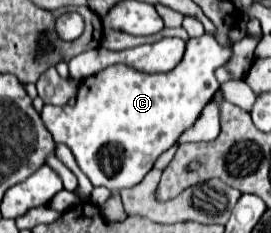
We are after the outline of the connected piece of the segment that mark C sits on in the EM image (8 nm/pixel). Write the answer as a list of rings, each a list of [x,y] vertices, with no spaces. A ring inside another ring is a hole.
[[[203,35],[199,39],[189,39],[183,61],[167,73],[139,73],[127,65],[115,65],[111,69],[103,69],[95,77],[87,77],[81,81],[75,105],[53,107],[45,105],[41,111],[43,123],[47,131],[53,135],[53,141],[65,143],[79,169],[87,175],[93,187],[107,187],[109,191],[121,191],[131,185],[137,185],[153,167],[157,157],[165,153],[175,141],[181,137],[183,131],[195,125],[203,107],[213,99],[215,91],[219,89],[219,81],[215,79],[215,69],[225,67],[233,59],[233,49],[223,47],[217,43],[213,35]]]

